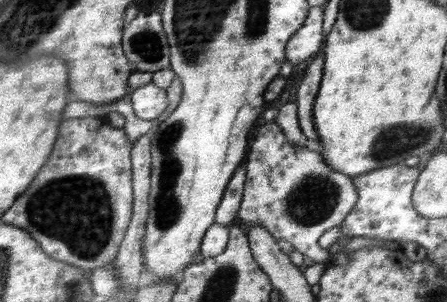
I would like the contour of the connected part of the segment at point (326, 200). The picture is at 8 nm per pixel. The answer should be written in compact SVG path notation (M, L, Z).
M276 122L262 123L258 127L256 140L250 146L249 158L246 158L246 182L238 218L250 225L262 225L275 239L287 240L298 252L311 258L315 263L330 261L329 249L322 248L318 239L326 230L340 225L357 204L358 188L353 177L332 170L316 151L290 146L285 132Z

